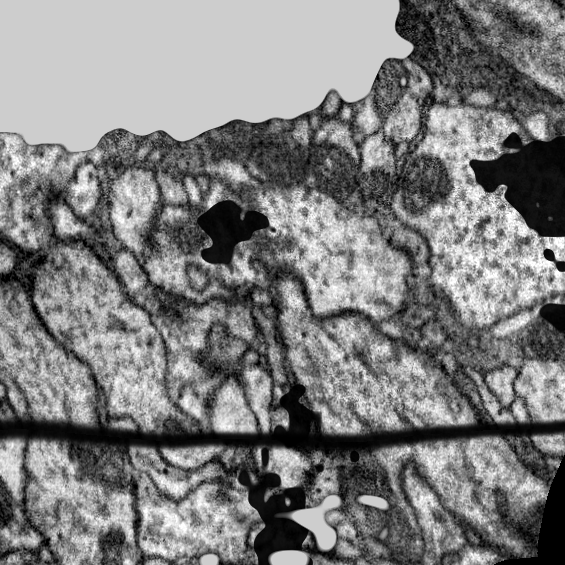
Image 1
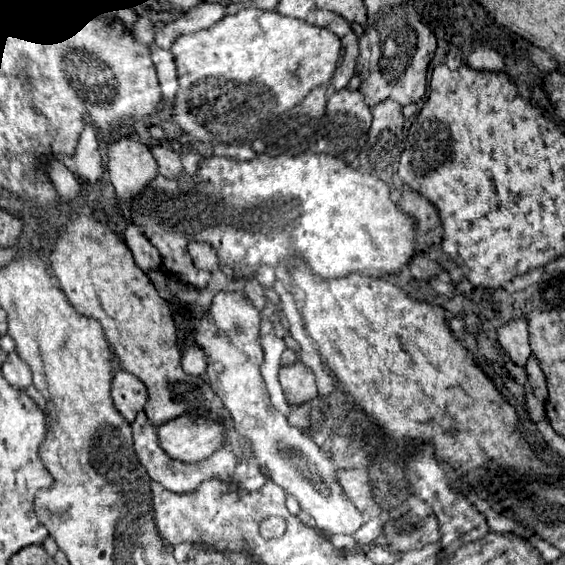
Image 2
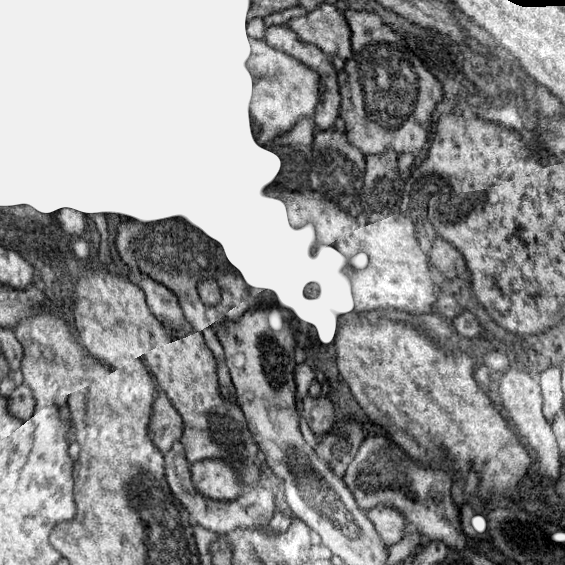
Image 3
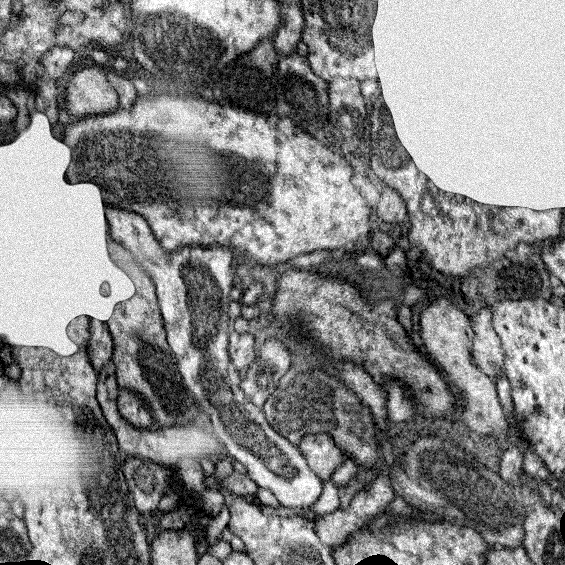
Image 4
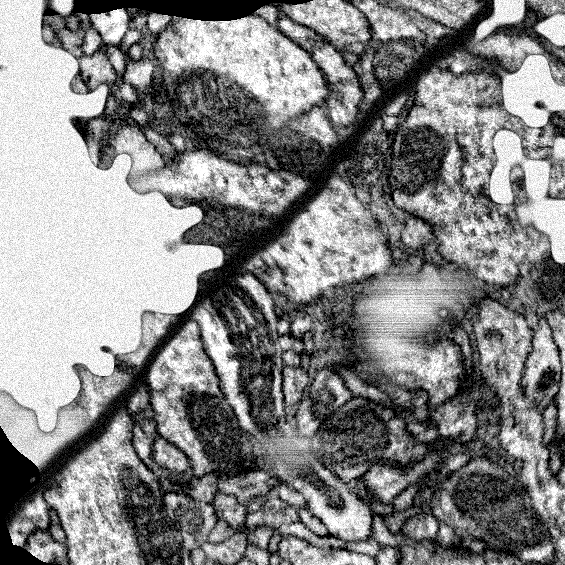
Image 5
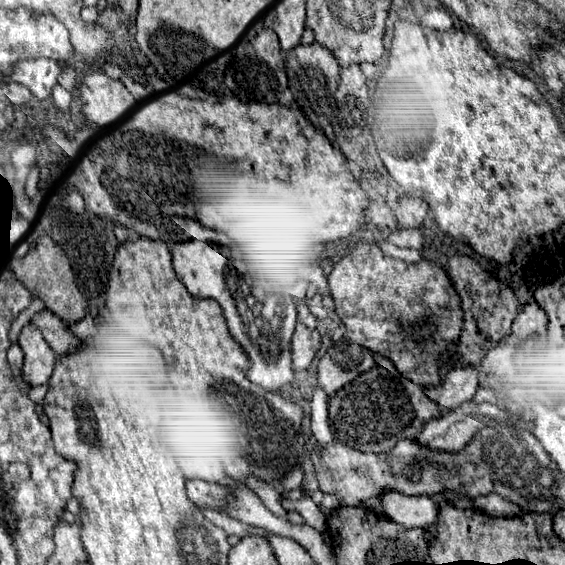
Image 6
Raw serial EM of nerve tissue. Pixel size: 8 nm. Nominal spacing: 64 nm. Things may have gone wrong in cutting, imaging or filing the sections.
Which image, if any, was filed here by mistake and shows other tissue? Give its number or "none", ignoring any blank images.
none

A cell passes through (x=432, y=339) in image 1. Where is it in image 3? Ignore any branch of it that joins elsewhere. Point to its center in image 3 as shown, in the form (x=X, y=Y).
(x=467, y=325)

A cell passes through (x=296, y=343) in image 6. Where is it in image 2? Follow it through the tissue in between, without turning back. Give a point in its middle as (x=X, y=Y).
(x=299, y=383)

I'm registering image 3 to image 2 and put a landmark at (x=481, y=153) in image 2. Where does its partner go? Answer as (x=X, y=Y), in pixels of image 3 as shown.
(x=516, y=196)

